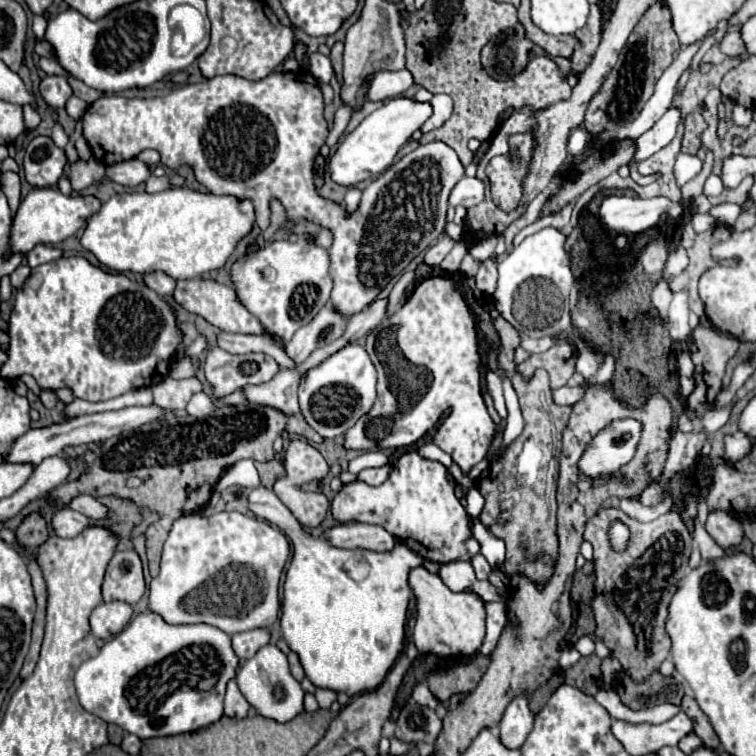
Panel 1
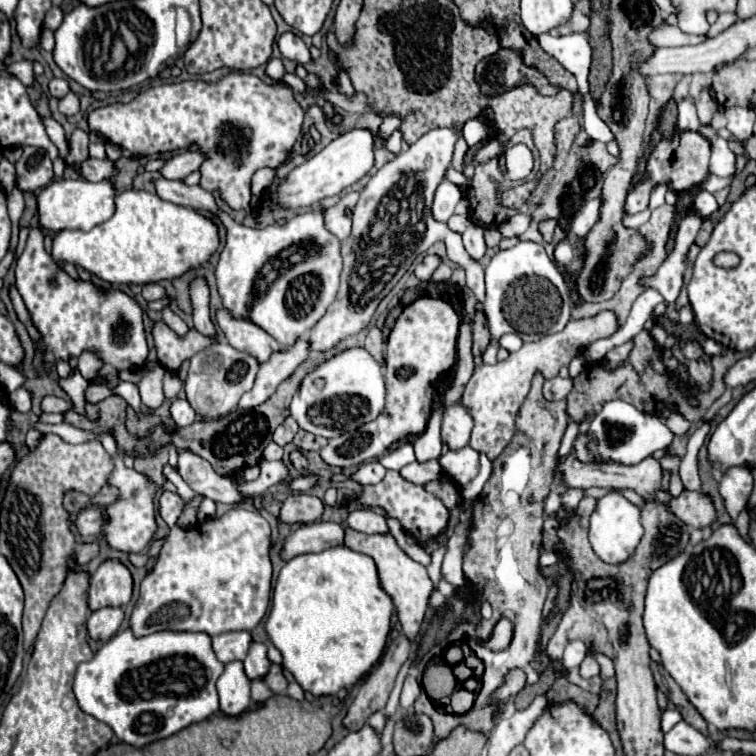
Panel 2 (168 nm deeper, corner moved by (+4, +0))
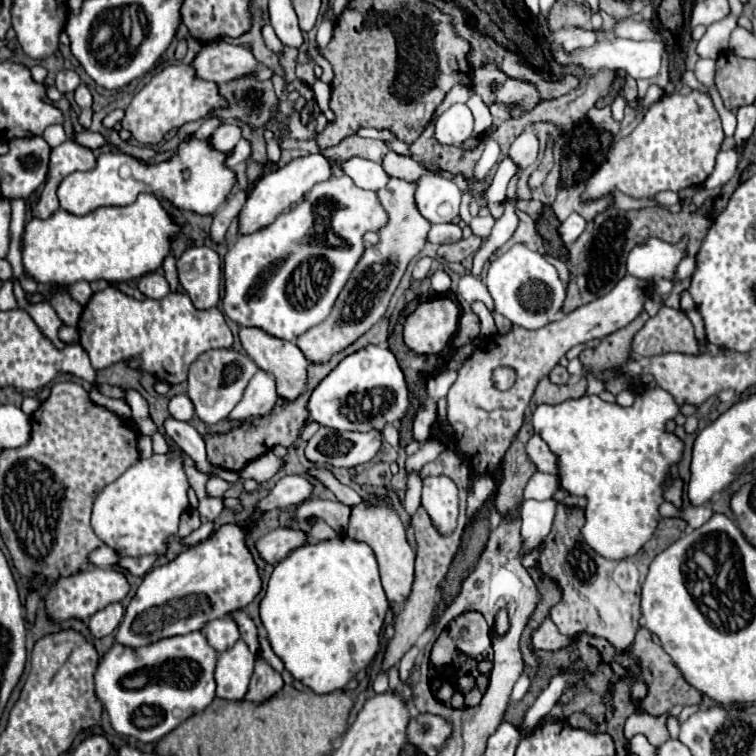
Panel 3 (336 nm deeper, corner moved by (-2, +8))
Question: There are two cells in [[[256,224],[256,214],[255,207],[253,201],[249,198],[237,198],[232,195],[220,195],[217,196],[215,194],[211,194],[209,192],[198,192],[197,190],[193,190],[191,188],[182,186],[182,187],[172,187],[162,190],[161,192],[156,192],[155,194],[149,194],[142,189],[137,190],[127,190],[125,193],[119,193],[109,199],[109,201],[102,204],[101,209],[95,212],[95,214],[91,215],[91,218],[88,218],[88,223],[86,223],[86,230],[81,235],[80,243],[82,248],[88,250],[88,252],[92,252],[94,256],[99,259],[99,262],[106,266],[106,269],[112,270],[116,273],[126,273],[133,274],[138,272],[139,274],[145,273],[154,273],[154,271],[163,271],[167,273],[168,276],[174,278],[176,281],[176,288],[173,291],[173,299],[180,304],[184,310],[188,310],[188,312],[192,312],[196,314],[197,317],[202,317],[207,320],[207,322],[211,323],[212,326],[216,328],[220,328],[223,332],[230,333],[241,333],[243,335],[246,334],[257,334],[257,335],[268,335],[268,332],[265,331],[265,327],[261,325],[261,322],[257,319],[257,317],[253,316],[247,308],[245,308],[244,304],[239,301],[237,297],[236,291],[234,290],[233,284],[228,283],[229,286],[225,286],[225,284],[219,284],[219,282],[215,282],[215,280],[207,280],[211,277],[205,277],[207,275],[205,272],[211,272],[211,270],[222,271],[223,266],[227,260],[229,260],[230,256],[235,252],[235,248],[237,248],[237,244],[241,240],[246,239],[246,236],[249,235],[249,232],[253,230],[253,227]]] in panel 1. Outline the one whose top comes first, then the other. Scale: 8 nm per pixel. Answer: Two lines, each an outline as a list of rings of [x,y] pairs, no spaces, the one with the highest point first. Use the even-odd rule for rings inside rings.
[[[182,186],[182,187],[172,187],[162,190],[161,192],[156,192],[155,194],[149,194],[142,189],[137,190],[127,190],[125,193],[119,193],[109,199],[109,201],[102,204],[101,209],[91,215],[91,218],[88,218],[88,223],[86,223],[86,230],[81,235],[80,243],[82,248],[92,252],[94,256],[99,259],[99,262],[106,266],[106,269],[112,270],[116,273],[126,273],[133,274],[138,272],[139,274],[145,273],[154,273],[154,271],[163,271],[167,273],[168,276],[177,279],[193,279],[199,277],[205,277],[207,275],[205,272],[211,272],[211,270],[222,271],[223,266],[230,256],[235,252],[237,244],[241,240],[246,239],[246,236],[249,235],[249,232],[253,230],[253,227],[256,224],[256,214],[253,201],[249,198],[237,198],[232,195],[220,195],[211,194],[209,192],[198,192],[191,188]]]
[[[199,277],[193,279],[177,279],[176,288],[173,291],[173,299],[180,304],[184,310],[196,314],[197,317],[202,317],[211,323],[212,326],[220,328],[223,332],[268,335],[265,327],[257,317],[253,316],[244,304],[239,301],[233,284],[219,284],[215,280],[207,280],[211,277]]]

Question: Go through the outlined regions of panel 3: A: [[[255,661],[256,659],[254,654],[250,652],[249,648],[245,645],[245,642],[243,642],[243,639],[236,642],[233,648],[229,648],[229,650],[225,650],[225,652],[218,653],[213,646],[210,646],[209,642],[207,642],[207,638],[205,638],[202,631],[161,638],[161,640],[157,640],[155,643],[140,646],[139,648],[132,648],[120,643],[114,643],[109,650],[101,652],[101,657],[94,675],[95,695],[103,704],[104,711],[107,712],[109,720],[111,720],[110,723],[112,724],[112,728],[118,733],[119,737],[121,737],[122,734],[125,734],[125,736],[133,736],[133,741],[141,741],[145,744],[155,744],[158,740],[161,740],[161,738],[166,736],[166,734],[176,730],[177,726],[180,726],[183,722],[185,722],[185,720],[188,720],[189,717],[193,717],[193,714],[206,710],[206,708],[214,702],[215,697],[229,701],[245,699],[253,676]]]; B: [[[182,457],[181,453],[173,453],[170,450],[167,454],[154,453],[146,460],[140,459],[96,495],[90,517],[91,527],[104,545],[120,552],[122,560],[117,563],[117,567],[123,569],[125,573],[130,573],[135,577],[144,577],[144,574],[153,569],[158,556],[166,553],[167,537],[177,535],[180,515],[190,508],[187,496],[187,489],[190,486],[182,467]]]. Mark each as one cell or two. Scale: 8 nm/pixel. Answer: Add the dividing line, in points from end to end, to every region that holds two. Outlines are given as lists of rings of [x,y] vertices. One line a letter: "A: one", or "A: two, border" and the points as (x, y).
A: two, border (218, 653), (213, 674), (216, 696)
B: two, border (159, 555), (153, 552), (122, 557)

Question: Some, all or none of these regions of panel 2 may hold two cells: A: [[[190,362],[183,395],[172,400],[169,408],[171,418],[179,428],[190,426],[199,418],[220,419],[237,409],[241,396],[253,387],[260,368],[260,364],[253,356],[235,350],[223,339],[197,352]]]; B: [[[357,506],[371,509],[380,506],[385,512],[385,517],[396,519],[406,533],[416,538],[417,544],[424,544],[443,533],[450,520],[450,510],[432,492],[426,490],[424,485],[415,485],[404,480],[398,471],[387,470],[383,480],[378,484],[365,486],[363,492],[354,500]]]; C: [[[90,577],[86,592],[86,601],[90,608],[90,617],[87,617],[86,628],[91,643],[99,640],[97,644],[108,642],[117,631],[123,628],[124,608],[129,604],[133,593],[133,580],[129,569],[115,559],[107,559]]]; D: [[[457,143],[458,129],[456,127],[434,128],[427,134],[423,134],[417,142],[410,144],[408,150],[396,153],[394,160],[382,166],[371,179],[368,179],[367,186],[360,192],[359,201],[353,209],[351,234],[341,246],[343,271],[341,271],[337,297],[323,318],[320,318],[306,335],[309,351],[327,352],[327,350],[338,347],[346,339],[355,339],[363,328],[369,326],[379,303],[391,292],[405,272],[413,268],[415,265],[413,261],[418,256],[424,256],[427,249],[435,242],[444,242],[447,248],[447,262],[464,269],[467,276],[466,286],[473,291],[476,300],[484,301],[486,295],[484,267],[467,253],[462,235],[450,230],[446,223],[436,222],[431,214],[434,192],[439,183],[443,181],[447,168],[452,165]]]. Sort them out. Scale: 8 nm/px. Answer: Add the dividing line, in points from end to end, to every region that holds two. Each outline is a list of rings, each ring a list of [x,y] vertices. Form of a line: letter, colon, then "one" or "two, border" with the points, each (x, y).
A: two, border (182, 395), (190, 406), (199, 417)
B: one
C: two, border (123, 608), (121, 606), (106, 606), (90, 611)
D: one

